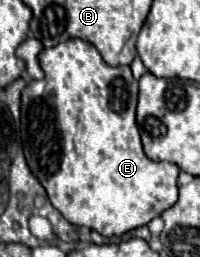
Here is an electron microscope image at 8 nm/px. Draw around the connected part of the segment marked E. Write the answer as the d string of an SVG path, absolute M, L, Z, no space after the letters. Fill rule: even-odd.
M66 40L54 48L42 50L40 54L40 66L44 70L44 80L32 80L24 92L22 92L22 126L20 126L20 134L22 134L22 146L24 146L24 156L28 160L28 166L32 170L32 174L40 180L40 184L46 188L48 198L52 202L52 206L74 226L86 226L90 230L96 230L98 234L110 238L110 236L122 236L134 228L146 226L152 218L160 216L166 208L170 208L170 204L178 202L178 174L180 168L176 164L170 162L154 162L150 160L144 150L142 150L142 142L140 142L140 134L138 134L138 124L136 124L136 100L138 100L138 80L132 78L130 66L108 66L100 52L86 40Z

